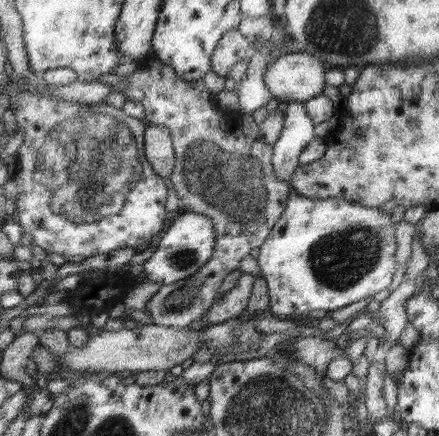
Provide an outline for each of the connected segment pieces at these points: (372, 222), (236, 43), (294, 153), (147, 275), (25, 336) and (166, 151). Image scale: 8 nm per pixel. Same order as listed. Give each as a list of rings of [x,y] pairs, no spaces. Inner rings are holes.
[[[292,189],[285,210],[282,218],[271,232],[271,235],[267,237],[267,241],[260,247],[260,250],[258,250],[258,258],[256,258],[256,262],[260,267],[261,278],[268,284],[267,288],[270,296],[269,314],[275,317],[280,316],[280,318],[286,318],[286,316],[292,316],[292,314],[305,316],[308,312],[312,312],[312,310],[340,310],[340,308],[344,308],[344,306],[348,306],[348,304],[354,304],[354,302],[364,300],[364,298],[374,297],[375,294],[389,289],[395,271],[398,268],[396,265],[396,256],[398,255],[399,246],[397,239],[394,238],[397,224],[392,222],[391,214],[384,212],[382,205],[380,207],[374,206],[373,208],[369,208],[368,206],[353,204],[352,201],[342,198],[320,199],[304,197],[298,195],[297,192]]]
[[[238,30],[228,31],[216,47],[214,58],[211,59],[212,71],[226,78],[230,68],[240,61],[247,60],[252,55],[252,50],[251,38],[245,37]]]
[[[288,103],[284,128],[274,144],[274,167],[280,179],[291,182],[294,169],[300,165],[300,153],[316,138],[314,126],[304,103]]]
[[[182,212],[168,231],[162,236],[156,252],[143,263],[141,279],[158,284],[160,287],[178,283],[198,273],[210,262],[216,243],[215,225],[204,214]]]
[[[22,331],[19,335],[15,335],[14,341],[4,352],[4,378],[29,389],[34,386],[36,377],[26,371],[26,365],[33,348],[38,344],[39,338],[35,332]]]
[[[149,124],[143,134],[144,152],[147,160],[161,177],[172,174],[175,164],[175,152],[170,131],[167,128]]]

